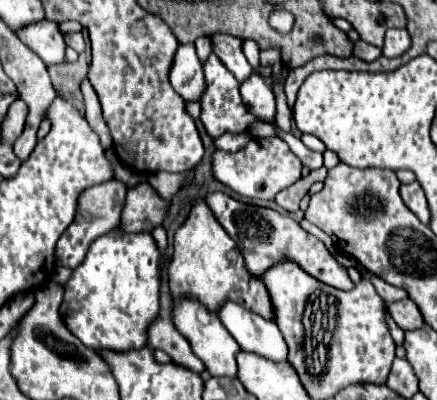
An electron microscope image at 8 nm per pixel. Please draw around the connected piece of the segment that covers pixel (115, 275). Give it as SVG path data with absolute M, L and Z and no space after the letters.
M120 226L110 230L108 234L96 238L84 262L74 268L72 278L66 282L64 302L60 306L60 316L68 330L82 340L88 348L108 348L116 352L124 350L136 350L146 344L146 328L148 324L158 316L158 290L160 290L160 266L162 266L162 254L148 232L128 234L122 232Z

